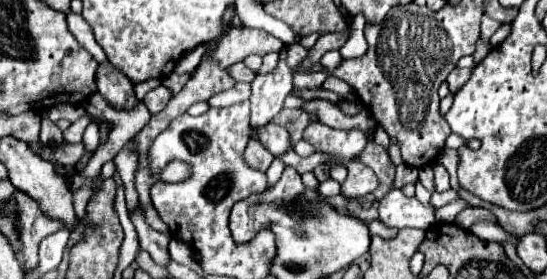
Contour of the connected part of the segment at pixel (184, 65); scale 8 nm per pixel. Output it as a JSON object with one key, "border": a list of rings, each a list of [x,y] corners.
{"border":[[[197,45],[193,51],[189,51],[187,55],[183,55],[183,59],[181,59],[181,61],[177,63],[177,67],[175,67],[175,73],[193,71],[193,69],[199,65],[201,57],[203,57],[203,45]]]}

